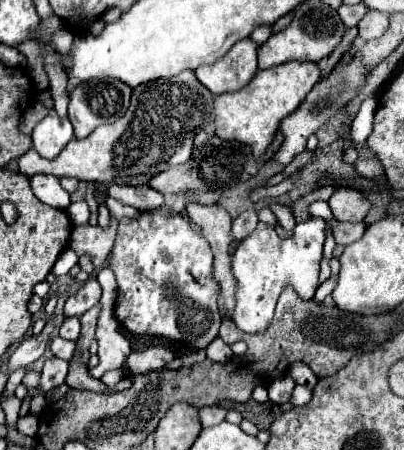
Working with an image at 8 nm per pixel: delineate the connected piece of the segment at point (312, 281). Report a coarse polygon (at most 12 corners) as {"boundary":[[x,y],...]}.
{"boundary":[[324,221],[280,239],[258,223],[232,255],[236,309],[246,333],[264,331],[292,287],[318,289]]}

